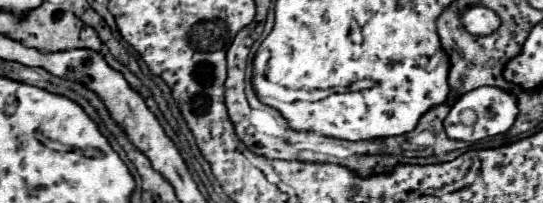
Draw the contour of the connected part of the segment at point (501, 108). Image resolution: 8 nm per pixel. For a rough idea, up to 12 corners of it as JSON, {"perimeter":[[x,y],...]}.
{"perimeter":[[510,90],[464,94],[444,120],[452,140],[504,134],[518,116]]}

